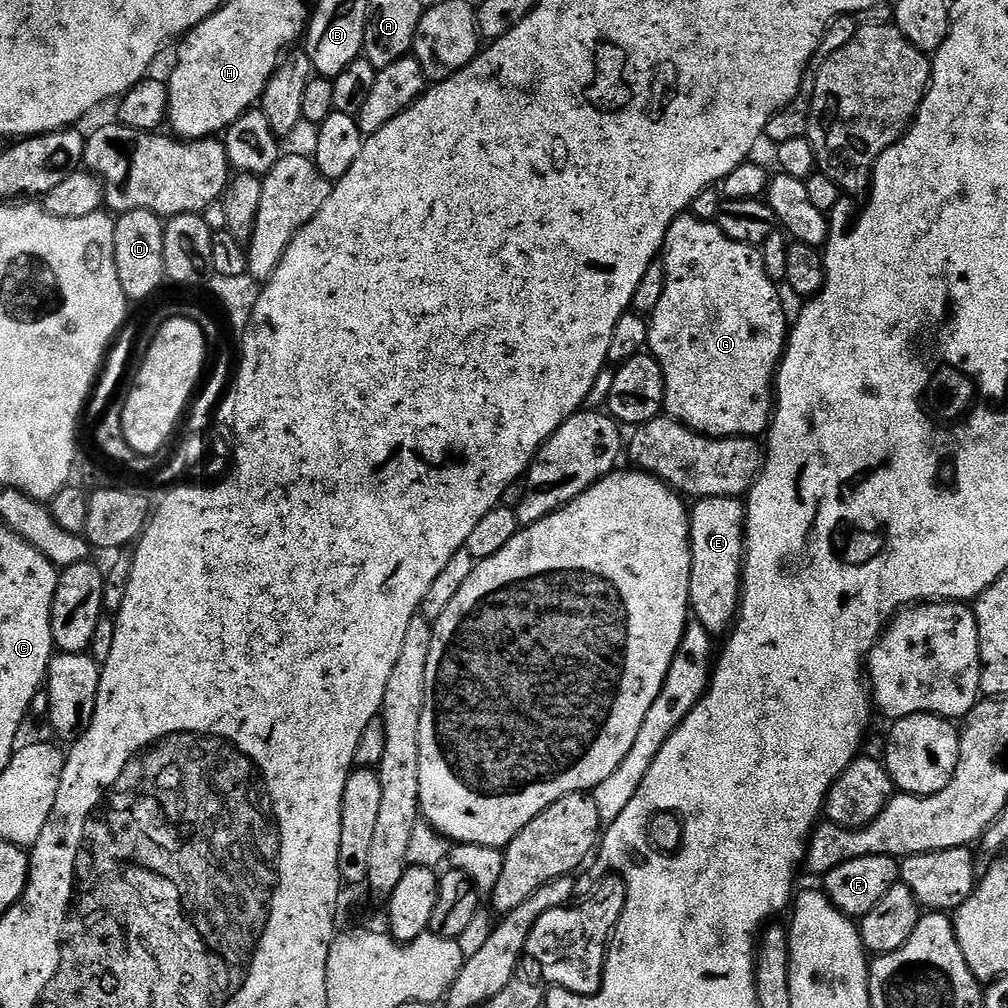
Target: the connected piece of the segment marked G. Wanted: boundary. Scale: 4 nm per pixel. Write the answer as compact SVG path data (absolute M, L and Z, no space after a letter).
M691 214L677 216L664 239L662 249L662 263L666 270L666 290L662 290L662 298L658 306L652 311L648 320L648 347L647 351L662 366L662 374L666 382L666 394L664 395L664 412L673 416L680 424L687 428L693 428L704 436L750 436L760 438L767 433L774 415L774 385L776 382L776 370L780 367L780 359L784 357L784 349L788 343L790 325L782 312L779 302L779 290L777 281L766 274L764 265L764 253L759 247L742 242L734 242L734 238L726 238L724 231L713 221L699 220Z

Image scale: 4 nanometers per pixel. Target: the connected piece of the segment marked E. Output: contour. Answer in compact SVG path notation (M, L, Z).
M735 496L697 499L688 517L688 541L692 547L688 602L695 623L713 634L727 633L737 619L740 582L744 570L745 505Z

